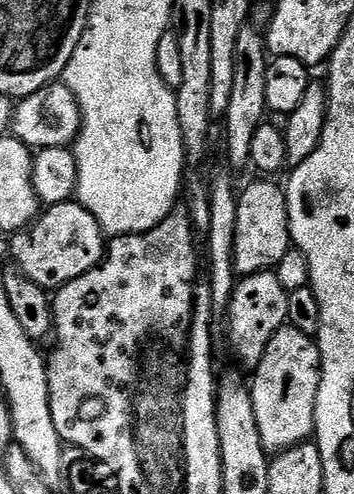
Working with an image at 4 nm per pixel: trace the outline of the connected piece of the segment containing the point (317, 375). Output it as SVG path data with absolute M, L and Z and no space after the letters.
M283 327L267 342L267 350L252 373L251 395L253 397L253 413L261 445L266 453L276 454L288 452L290 448L304 444L314 435L315 402L321 381L321 351L314 337L303 334L303 330Z

